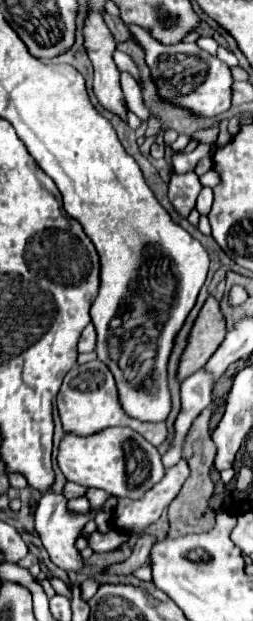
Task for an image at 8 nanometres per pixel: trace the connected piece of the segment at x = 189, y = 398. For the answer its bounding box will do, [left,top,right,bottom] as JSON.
[161,370,213,470]

